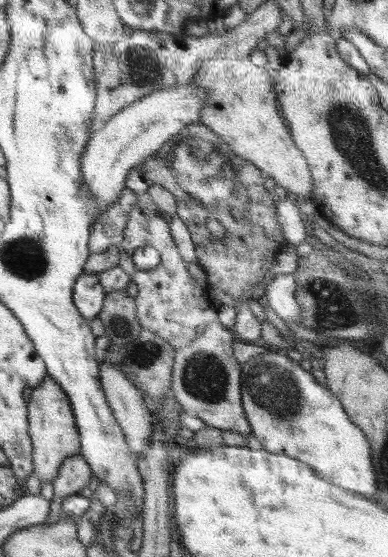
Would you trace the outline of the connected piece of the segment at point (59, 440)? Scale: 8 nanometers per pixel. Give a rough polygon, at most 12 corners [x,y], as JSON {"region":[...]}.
{"region":[[50,375],[27,402],[33,472],[80,454],[68,395]]}

